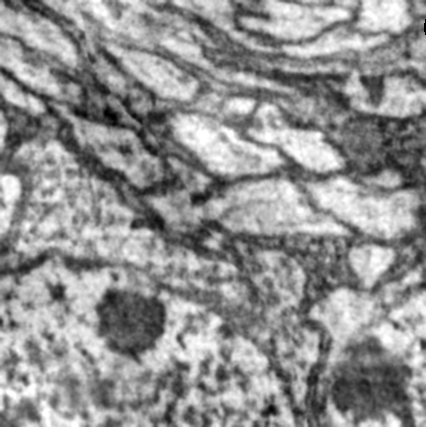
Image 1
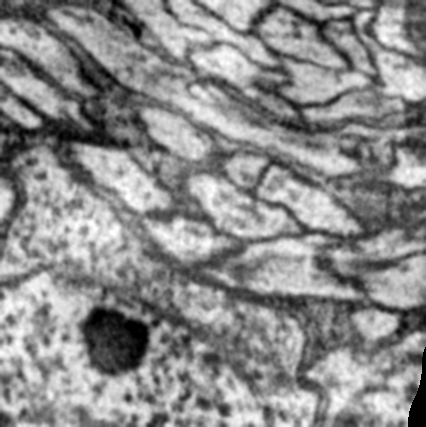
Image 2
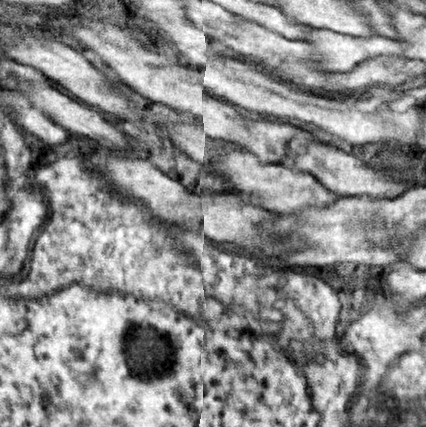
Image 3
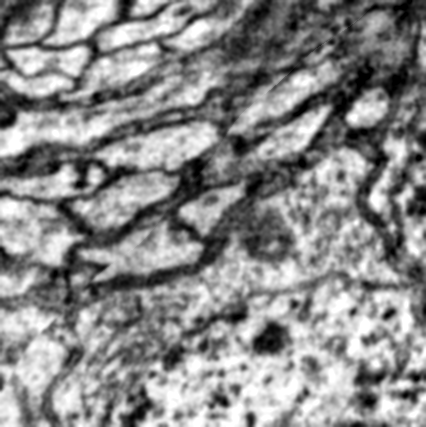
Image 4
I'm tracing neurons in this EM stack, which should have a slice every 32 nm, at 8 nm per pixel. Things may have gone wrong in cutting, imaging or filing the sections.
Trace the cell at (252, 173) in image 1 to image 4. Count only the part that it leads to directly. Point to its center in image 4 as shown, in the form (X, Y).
(119, 202)

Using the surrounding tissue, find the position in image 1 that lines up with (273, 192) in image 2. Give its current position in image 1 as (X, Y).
(267, 133)

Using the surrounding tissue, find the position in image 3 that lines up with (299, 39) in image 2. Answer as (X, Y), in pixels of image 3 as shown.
(313, 6)

